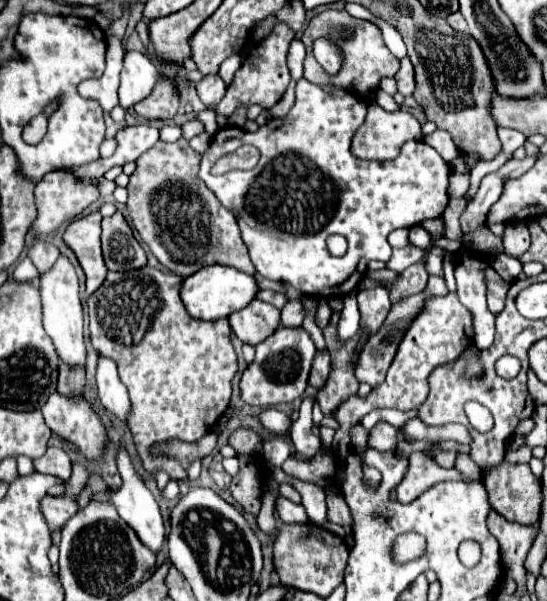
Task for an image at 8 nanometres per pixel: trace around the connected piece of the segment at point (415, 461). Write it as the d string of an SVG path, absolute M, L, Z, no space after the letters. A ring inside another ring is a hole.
M413 452L409 456L407 478L403 478L403 482L397 486L397 500L409 504L417 498L417 494L421 494L421 490L429 490L441 480L467 480L467 478L463 478L455 468L445 470L437 466L435 460L425 458L421 452Z

